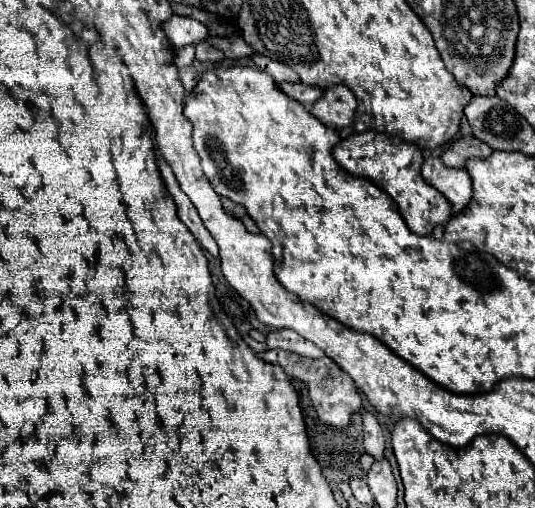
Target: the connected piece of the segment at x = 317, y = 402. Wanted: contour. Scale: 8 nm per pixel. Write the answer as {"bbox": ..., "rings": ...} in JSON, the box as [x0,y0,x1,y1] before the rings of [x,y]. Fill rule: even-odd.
{"bbox":[260,349,362,427],"rings":[[[268,349],[268,351],[260,353],[260,357],[268,363],[278,363],[286,371],[286,375],[290,375],[294,379],[300,379],[308,385],[312,405],[318,411],[318,417],[322,419],[322,423],[326,423],[326,425],[348,427],[350,419],[352,419],[352,413],[362,407],[362,399],[358,395],[358,389],[356,389],[354,381],[330,357],[308,359],[308,357],[300,357],[296,353],[284,351],[284,349]]]}

